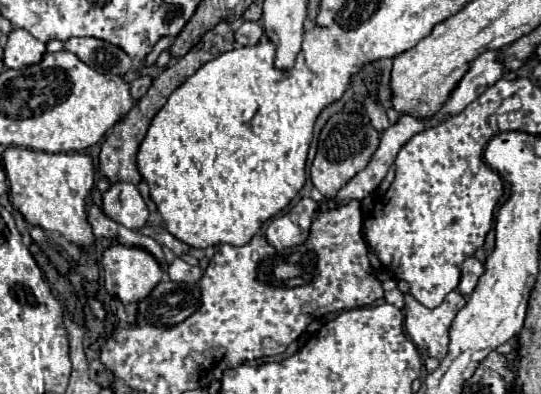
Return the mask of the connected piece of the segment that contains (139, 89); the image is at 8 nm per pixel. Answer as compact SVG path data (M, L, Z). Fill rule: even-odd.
M139 76L139 78L135 78L133 82L131 82L131 88L129 88L129 92L131 92L131 98L137 102L145 92L147 92L147 88L151 86L151 78L149 76Z

